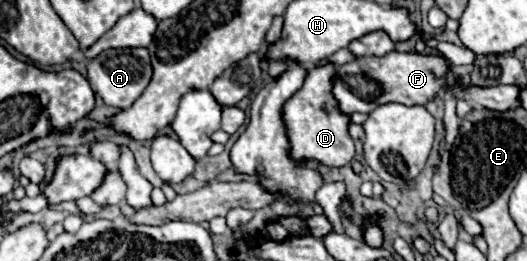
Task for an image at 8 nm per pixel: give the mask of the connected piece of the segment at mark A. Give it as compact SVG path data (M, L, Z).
M110 48L88 60L88 82L94 92L108 104L120 110L128 110L146 90L152 80L152 64L146 48Z

